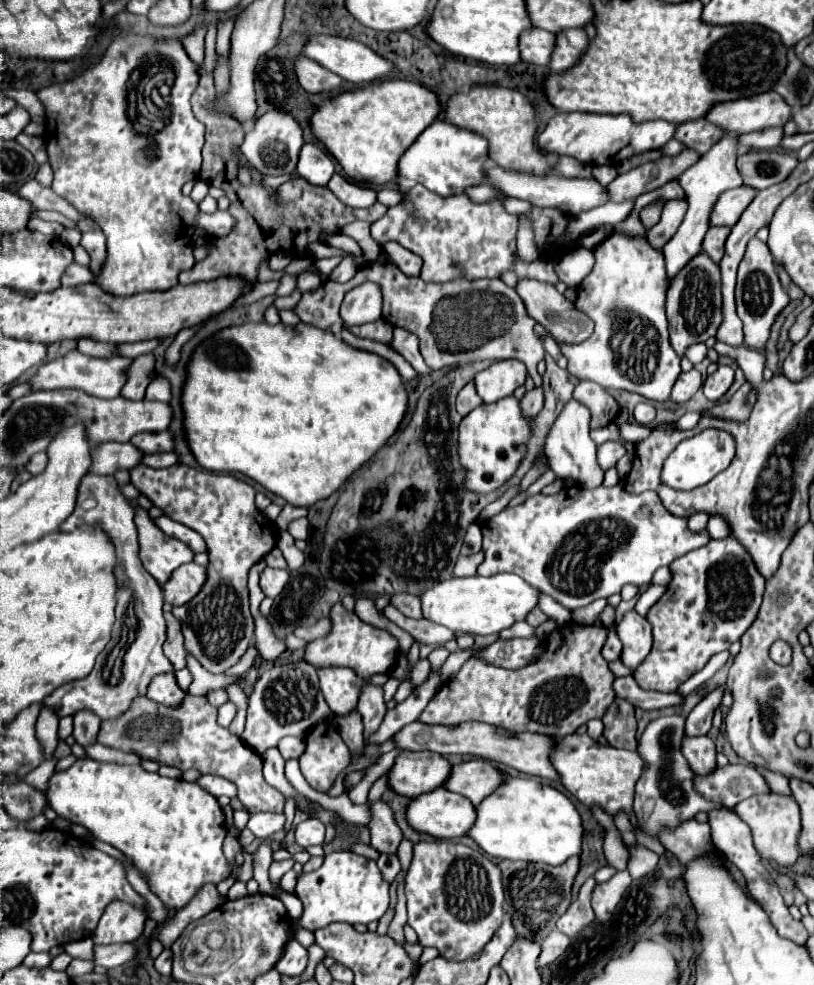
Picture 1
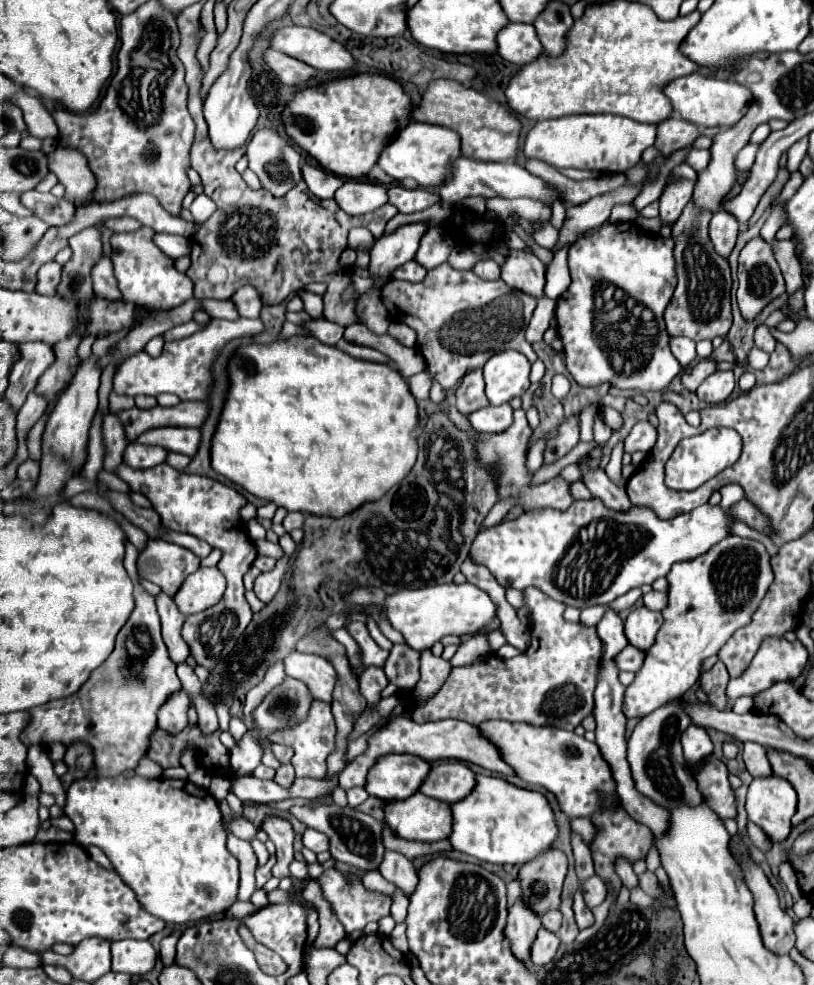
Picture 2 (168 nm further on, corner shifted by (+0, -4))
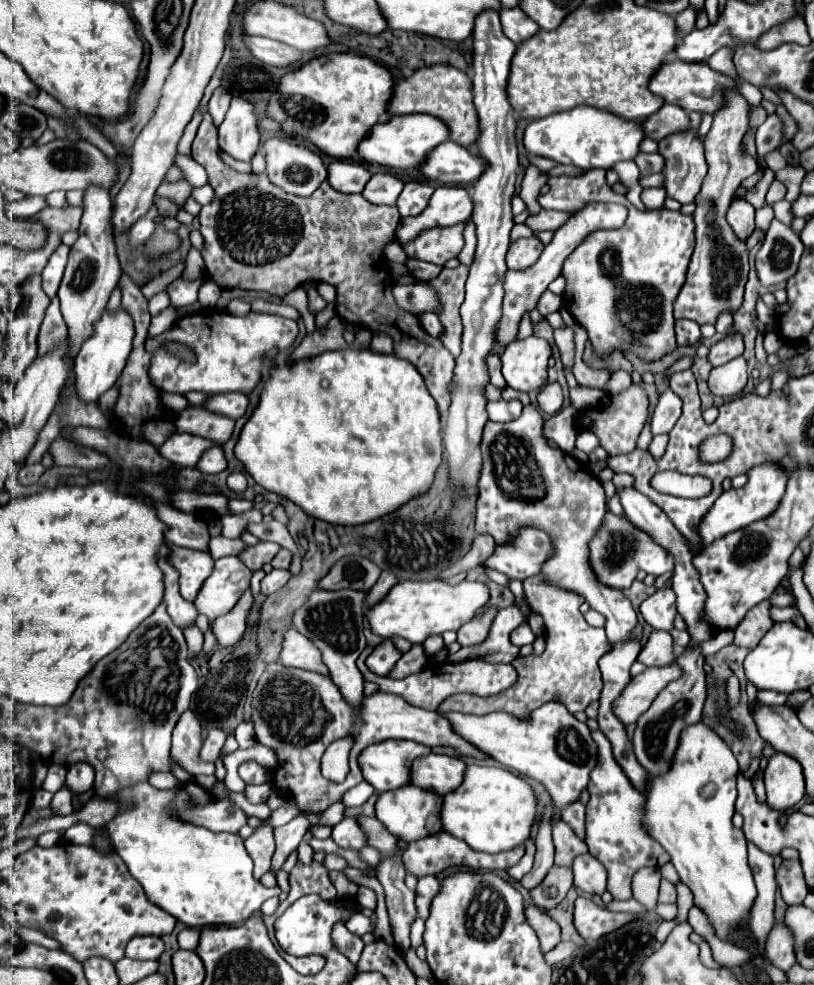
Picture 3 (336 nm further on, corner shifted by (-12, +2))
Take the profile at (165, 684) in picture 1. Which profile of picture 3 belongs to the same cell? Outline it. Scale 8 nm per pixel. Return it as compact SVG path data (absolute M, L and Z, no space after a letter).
M186 709L172 733L172 757L190 775L214 775L214 763L202 763L198 751L202 747L200 739L200 719L192 709Z

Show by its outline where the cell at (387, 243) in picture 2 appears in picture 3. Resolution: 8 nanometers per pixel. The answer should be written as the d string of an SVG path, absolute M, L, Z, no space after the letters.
M438 187L428 207L416 217L404 217L396 227L394 239L400 245L414 241L422 231L432 227L452 227L472 215L472 199L464 187Z

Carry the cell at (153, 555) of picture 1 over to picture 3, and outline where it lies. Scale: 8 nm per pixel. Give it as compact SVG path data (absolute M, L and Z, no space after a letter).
M170 545L168 561L180 573L180 579L178 579L180 595L188 601L194 601L204 579L212 573L212 567L214 567L212 555L208 551L196 551L196 549Z

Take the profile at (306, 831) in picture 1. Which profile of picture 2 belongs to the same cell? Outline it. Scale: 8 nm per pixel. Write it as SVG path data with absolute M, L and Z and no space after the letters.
M306 829L304 831L304 847L312 849L314 853L322 853L322 851L328 851L328 837L316 829Z

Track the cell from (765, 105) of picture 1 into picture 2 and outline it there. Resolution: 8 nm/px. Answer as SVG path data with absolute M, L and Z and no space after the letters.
M702 73L674 79L668 87L664 87L664 95L670 99L674 113L696 127L732 127L742 119L748 103L752 101L748 87L732 79L714 79L712 75Z

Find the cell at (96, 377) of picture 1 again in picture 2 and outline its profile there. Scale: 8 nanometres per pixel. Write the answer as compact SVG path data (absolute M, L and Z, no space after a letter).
M212 319L212 323L178 341L168 341L164 343L164 349L158 357L150 357L146 351L140 351L126 359L120 369L114 375L114 391L120 395L160 395L160 393L174 393L182 401L190 399L208 399L210 387L214 385L212 379L212 365L224 345L232 339L240 337L254 337L264 331L264 323L260 319L236 319L236 321L222 321L222 319Z

